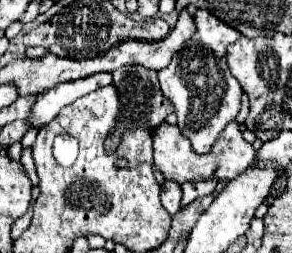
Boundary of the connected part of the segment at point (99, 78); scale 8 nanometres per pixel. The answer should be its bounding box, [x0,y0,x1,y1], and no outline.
[30,72,112,126]

